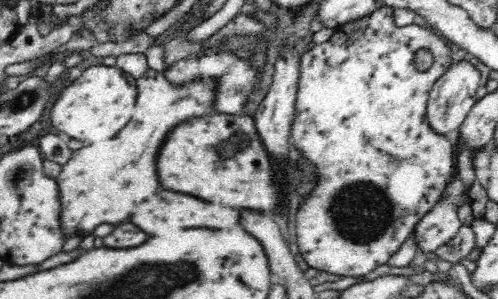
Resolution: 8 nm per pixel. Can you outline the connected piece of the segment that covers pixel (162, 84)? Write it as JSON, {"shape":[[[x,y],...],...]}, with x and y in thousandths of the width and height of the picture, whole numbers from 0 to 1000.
{"shape":[[[295,231],[295,241],[273,268],[275,328],[267,388],[259,395],[255,421],[247,421],[231,462],[199,478],[171,482],[163,498],[149,508],[143,532],[124,559],[122,579],[112,602],[120,662],[120,749],[131,803],[145,789],[163,793],[167,783],[187,783],[191,756],[219,742],[235,749],[247,742],[263,722],[263,709],[303,649],[315,642],[319,609],[311,582],[311,535],[315,535],[315,502],[329,482],[331,455],[339,435],[351,428],[355,415],[396,395],[412,381],[428,381],[424,341],[432,328],[432,278],[424,264],[404,264],[384,271],[373,284],[347,284],[331,264],[331,251]]]}

